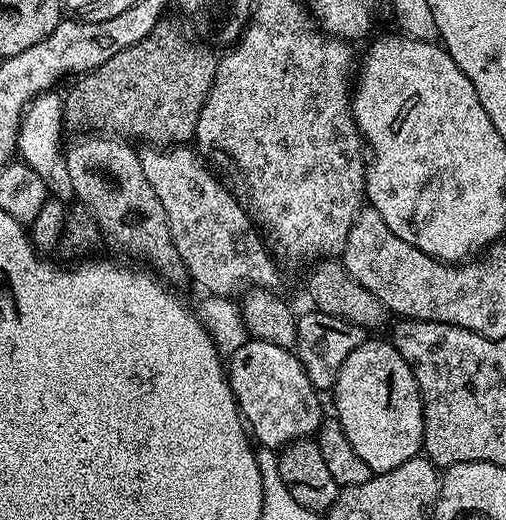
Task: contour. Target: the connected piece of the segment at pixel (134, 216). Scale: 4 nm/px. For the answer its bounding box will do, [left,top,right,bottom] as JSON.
[64,134,186,285]

